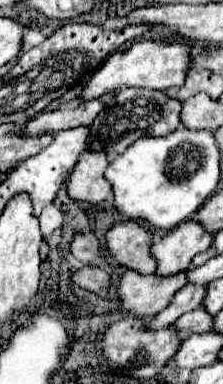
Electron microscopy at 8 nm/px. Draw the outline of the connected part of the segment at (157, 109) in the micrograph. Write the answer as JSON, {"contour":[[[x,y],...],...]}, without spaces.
{"contour":[[[121,88],[113,102],[97,114],[93,124],[89,126],[89,150],[93,152],[105,152],[107,156],[111,154],[121,154],[125,148],[131,146],[137,138],[143,136],[165,136],[181,124],[179,120],[181,114],[181,102],[169,98],[161,90],[149,90],[149,88]]]}

